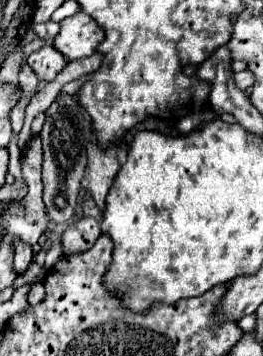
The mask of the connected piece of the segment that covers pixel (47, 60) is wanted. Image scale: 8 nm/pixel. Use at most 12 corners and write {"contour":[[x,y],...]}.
{"contour":[[53,43],[29,55],[39,81],[53,81],[67,65]]}

